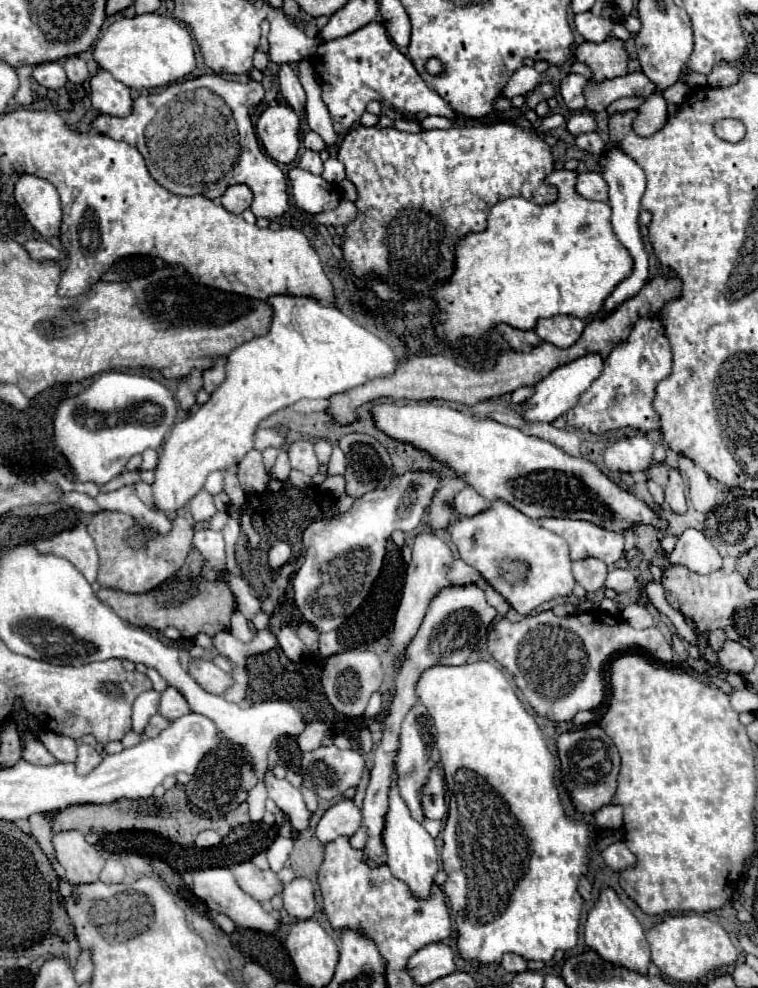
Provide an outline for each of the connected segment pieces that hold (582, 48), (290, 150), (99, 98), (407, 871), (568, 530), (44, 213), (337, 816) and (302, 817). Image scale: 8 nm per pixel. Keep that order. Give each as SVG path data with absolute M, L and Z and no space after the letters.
M608 38L606 42L594 44L594 42L584 42L576 48L576 60L590 66L594 72L594 80L608 80L616 76L624 76L626 64L628 64L628 54L624 50L624 44L616 38Z
M284 104L268 106L256 124L256 134L266 148L266 154L280 162L280 164L292 164L298 158L300 150L300 118L298 114Z
M106 70L98 72L90 84L92 84L92 106L96 112L116 118L126 118L128 114L132 114L134 98L130 88L114 80Z
M396 780L390 790L390 806L388 806L388 814L386 814L386 828L384 828L382 840L384 840L386 854L388 854L388 868L390 868L392 876L402 880L410 888L410 892L416 900L428 900L432 884L434 884L434 876L438 872L438 852L434 846L434 838L424 830L422 824L418 824L410 816L408 806L404 804L404 800L398 794Z
M540 518L540 526L562 536L570 546L570 558L598 558L612 566L624 556L624 536L594 524L568 518Z
M22 174L16 182L14 198L36 232L44 238L60 236L60 196L48 180Z
M340 800L320 818L316 826L316 838L322 844L336 840L338 836L354 836L362 824L362 814L352 800Z
M272 768L264 774L264 784L268 790L268 798L276 802L276 806L290 818L290 824L296 832L304 832L310 820L310 812L306 810L304 796L298 788L294 788L288 780L276 778Z

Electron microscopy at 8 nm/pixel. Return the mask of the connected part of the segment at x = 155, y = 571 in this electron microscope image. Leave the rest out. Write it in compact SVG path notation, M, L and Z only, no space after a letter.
M98 512L96 516L90 518L88 522L88 532L96 542L96 550L100 556L100 570L96 582L102 588L112 588L112 590L124 590L128 594L144 594L148 590L154 590L162 582L166 582L180 566L184 564L190 548L192 548L192 536L194 530L188 524L184 516L176 516L172 520L172 532L166 536L156 536L152 542L142 552L134 552L126 546L122 540L124 530L132 524L132 516L122 514L122 512Z

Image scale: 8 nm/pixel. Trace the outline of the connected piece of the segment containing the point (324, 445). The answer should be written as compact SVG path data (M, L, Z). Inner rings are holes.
M318 440L318 442L314 444L314 452L316 452L318 460L320 460L322 464L326 464L328 458L330 458L330 452L332 452L332 444L330 444L328 440Z

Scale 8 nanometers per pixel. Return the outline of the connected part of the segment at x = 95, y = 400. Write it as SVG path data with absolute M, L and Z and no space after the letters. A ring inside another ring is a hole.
M104 372L78 396L64 398L54 412L54 446L66 456L78 482L102 486L120 476L126 462L146 448L160 448L176 418L172 392L148 378L124 372Z

